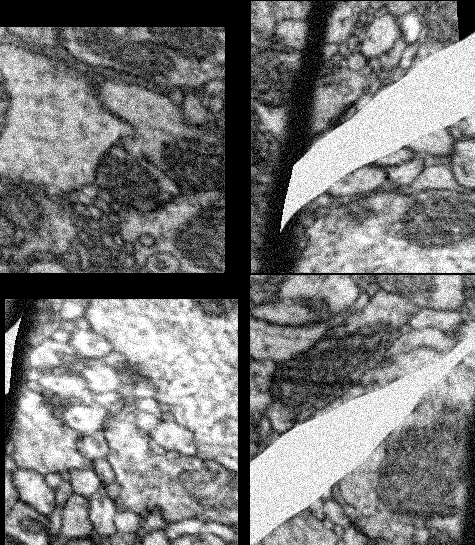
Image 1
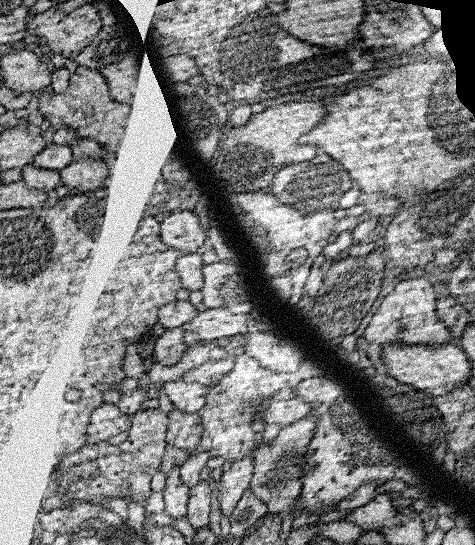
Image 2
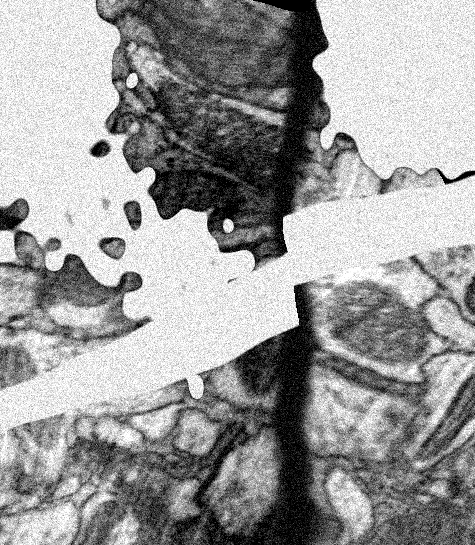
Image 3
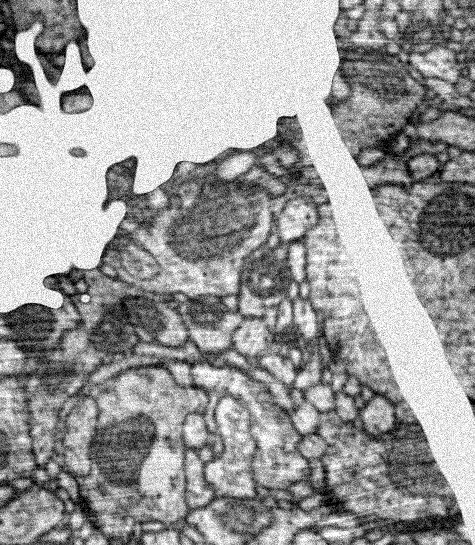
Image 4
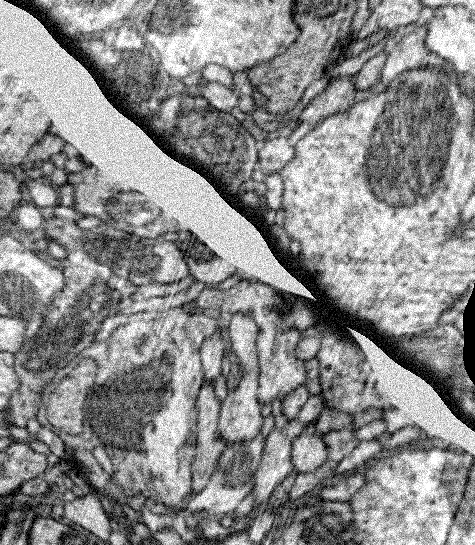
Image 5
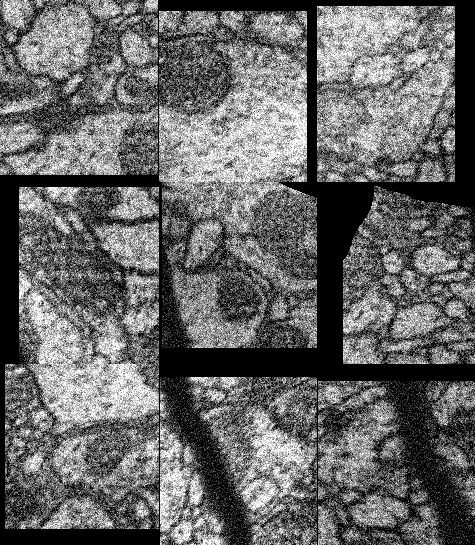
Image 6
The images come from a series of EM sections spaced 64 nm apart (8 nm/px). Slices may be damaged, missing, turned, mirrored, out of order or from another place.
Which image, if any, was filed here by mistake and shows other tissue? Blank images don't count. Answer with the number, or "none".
3

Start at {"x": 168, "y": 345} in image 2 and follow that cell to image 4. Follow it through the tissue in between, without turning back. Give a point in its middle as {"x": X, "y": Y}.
{"x": 313, "y": 373}

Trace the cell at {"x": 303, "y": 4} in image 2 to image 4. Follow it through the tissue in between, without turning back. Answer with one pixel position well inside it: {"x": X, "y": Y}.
{"x": 43, "y": 6}

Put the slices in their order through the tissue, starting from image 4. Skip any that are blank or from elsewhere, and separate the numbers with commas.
4, 5, 6, 1, 2

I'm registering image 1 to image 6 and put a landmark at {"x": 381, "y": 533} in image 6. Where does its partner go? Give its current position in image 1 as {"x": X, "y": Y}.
{"x": 27, "y": 508}

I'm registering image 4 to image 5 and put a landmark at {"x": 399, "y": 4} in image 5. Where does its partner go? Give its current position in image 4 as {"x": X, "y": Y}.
{"x": 459, "y": 125}

